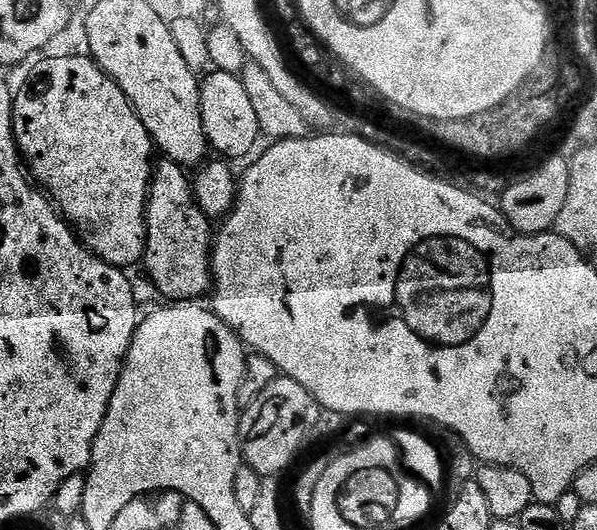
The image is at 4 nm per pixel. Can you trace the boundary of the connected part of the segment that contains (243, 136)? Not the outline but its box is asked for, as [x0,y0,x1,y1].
[199,69,261,161]

